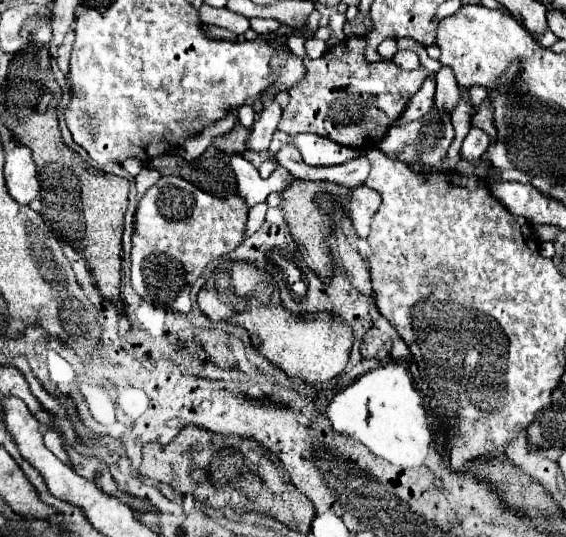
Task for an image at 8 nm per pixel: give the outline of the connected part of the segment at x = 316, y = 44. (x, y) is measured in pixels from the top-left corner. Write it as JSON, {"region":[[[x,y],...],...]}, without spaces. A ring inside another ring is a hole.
{"region":[[[310,38],[305,42],[305,49],[311,59],[317,59],[321,58],[321,56],[327,52],[327,44],[325,44],[325,40]]]}

